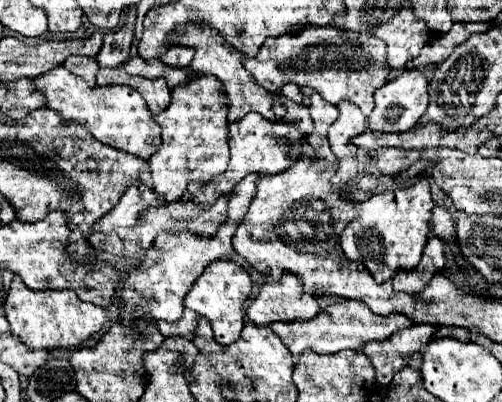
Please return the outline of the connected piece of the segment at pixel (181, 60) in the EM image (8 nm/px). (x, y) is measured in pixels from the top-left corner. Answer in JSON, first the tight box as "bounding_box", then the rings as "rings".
{"bounding_box":[161,45,193,67],"rings":[[[173,45],[169,47],[169,51],[161,57],[163,63],[171,65],[171,67],[189,67],[191,59],[193,59],[193,47],[185,47],[185,45]]]}

